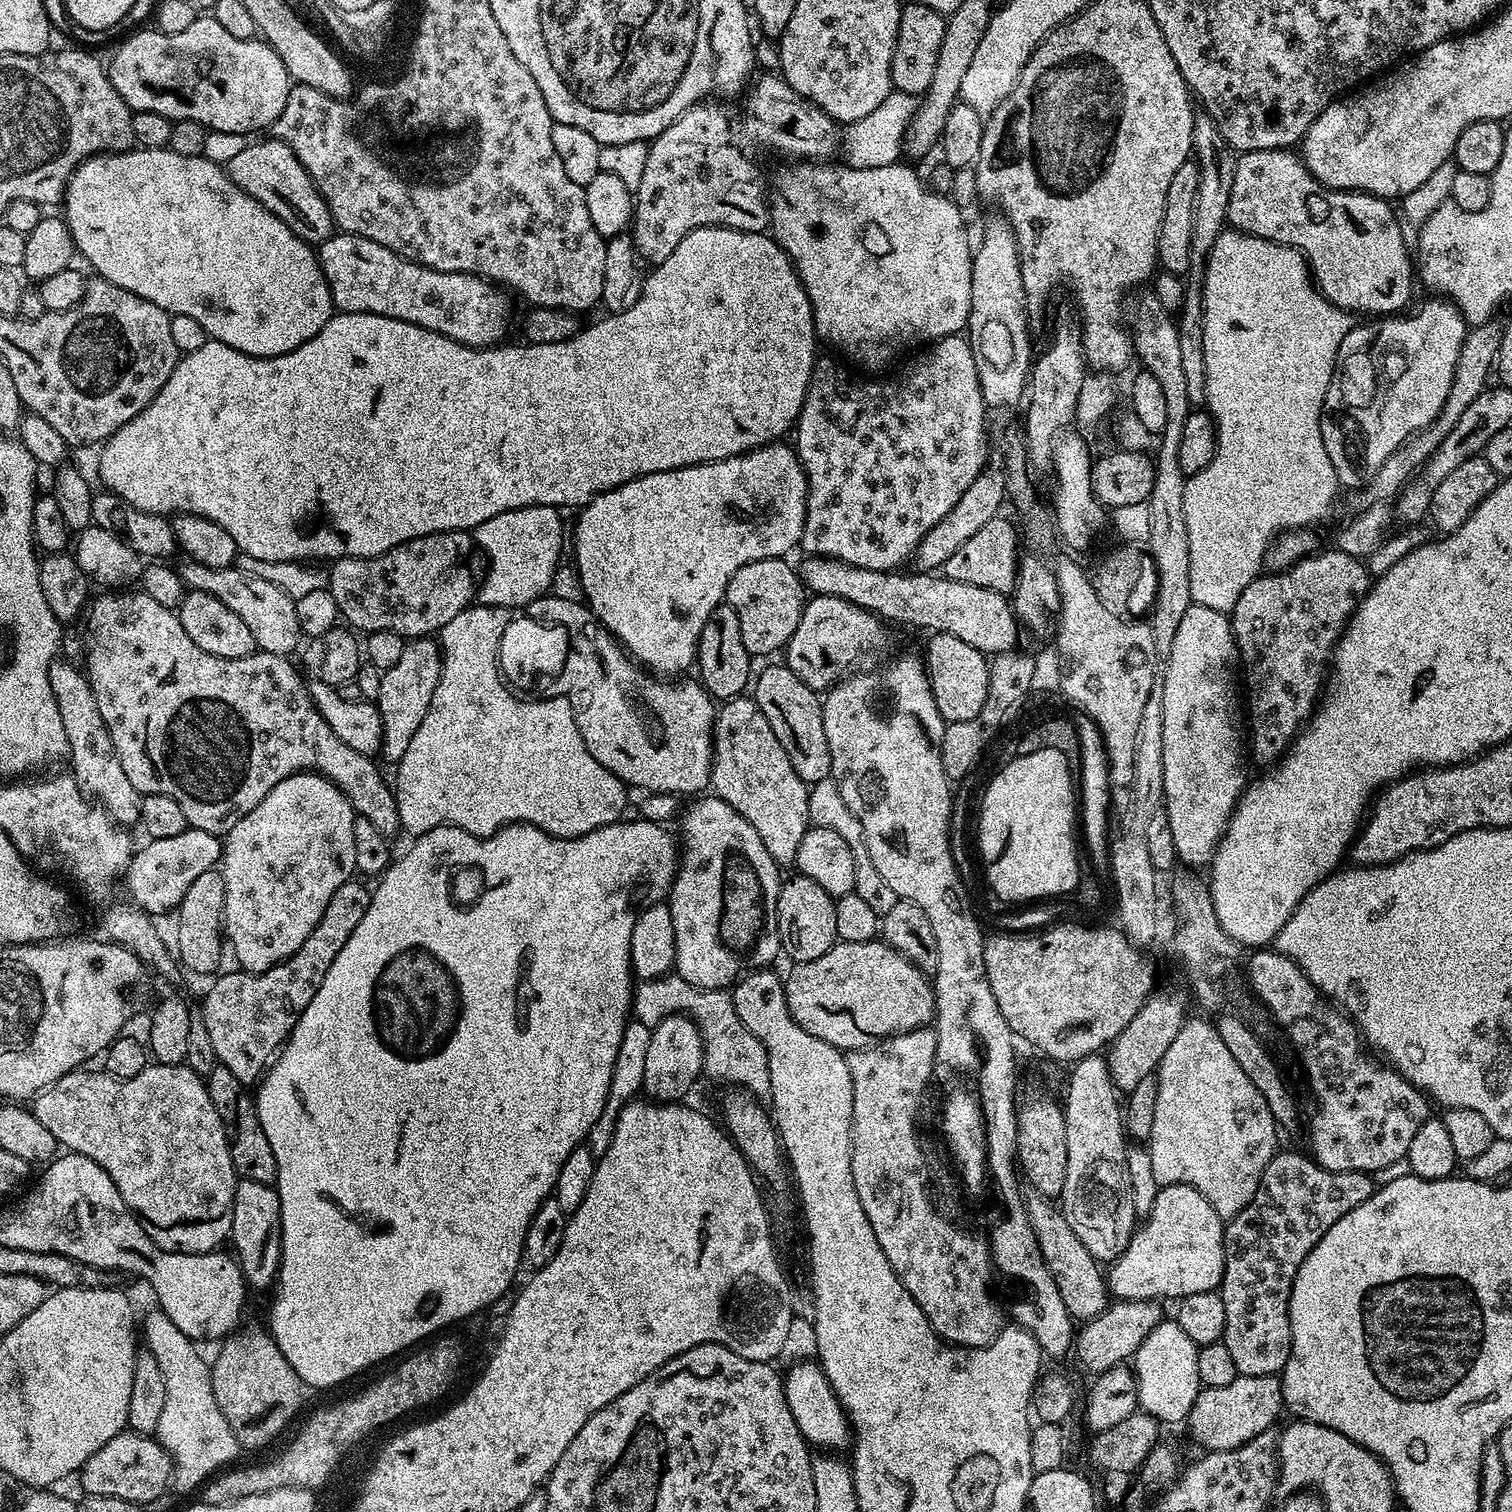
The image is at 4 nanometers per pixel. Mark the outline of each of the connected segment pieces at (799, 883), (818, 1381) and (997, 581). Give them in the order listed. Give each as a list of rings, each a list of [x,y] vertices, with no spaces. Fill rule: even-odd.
[[[799,874],[793,877],[793,880],[785,879],[780,885],[776,917],[783,955],[788,955],[792,962],[801,964],[814,958],[822,958],[826,950],[838,943],[834,926],[836,900],[829,892],[822,890],[818,882]]]
[[[797,1362],[787,1372],[783,1377],[786,1402],[804,1439],[816,1450],[847,1449],[854,1439],[852,1426],[848,1423],[848,1415],[844,1412],[840,1399],[834,1394],[823,1368],[816,1362]]]
[[[1005,518],[986,522],[982,530],[977,530],[967,542],[962,542],[950,558],[946,558],[942,569],[943,575],[954,582],[966,582],[970,586],[982,586],[995,592],[1011,593],[1016,587],[1016,570],[1020,567],[1021,533]],[[1017,530],[1017,533],[1016,533]]]

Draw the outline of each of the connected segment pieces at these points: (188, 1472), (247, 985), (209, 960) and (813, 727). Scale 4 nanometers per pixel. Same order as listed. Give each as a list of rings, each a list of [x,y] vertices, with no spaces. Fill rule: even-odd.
[[[153,1310],[145,1320],[143,1317],[142,1340],[154,1358],[158,1358],[158,1366],[162,1366],[166,1378],[166,1406],[154,1436],[172,1459],[171,1487],[180,1492],[196,1492],[205,1481],[231,1465],[231,1460],[241,1455],[242,1449],[222,1410],[218,1410],[218,1402],[214,1402],[212,1369],[209,1361],[200,1357],[196,1349],[199,1347],[193,1340],[159,1310]]]
[[[353,878],[334,890],[322,918],[318,918],[318,926],[314,926],[310,938],[298,946],[290,959],[261,973],[235,970],[225,976],[217,975],[217,980],[209,986],[202,1007],[214,1054],[217,1061],[225,1064],[230,1074],[246,1086],[255,1085],[263,1077],[266,1065],[287,1041],[298,1018],[302,1018],[306,1006],[310,1006],[318,986],[322,986],[330,962],[334,962],[338,950],[346,946],[346,938],[350,938],[358,922],[362,922],[362,914],[366,914],[372,901],[372,893],[369,885],[359,882],[364,883]]]
[[[213,870],[199,876],[190,886],[190,890],[186,890],[186,894],[182,898],[182,902],[178,905],[176,916],[176,948],[174,944],[174,952],[178,957],[179,963],[184,964],[192,972],[204,976],[207,972],[215,973],[216,967],[220,964],[220,940],[222,944],[222,925],[224,922],[224,903],[226,902],[226,886],[224,885],[223,875],[219,871]]]
[[[784,662],[772,664],[761,672],[759,669],[754,676],[754,688],[755,684],[756,705],[762,710],[762,714],[766,714],[766,722],[770,722],[770,730],[774,730],[778,742],[782,742],[782,750],[786,750],[786,758],[790,758],[794,774],[798,774],[798,778],[802,778],[809,786],[829,779],[832,774],[832,759],[830,746],[826,742],[826,730],[822,726],[822,700],[818,693],[810,686],[806,686],[806,682],[802,682],[802,678],[798,678],[798,674],[794,674],[794,670],[790,670]]]

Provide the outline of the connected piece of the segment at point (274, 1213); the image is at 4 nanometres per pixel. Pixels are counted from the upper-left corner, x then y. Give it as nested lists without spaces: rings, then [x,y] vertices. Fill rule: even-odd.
[[[240,1180],[234,1190],[232,1211],[232,1235],[230,1244],[236,1247],[234,1259],[244,1275],[245,1285],[252,1288],[271,1289],[280,1270],[280,1247],[282,1246],[282,1218],[280,1199],[275,1187],[262,1182]]]

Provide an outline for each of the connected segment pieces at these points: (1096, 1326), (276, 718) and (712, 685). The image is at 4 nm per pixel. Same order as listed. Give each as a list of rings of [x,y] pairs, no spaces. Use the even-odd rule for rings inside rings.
[[[1113,1299],[1108,1308],[1102,1314],[1095,1316],[1093,1320],[1087,1321],[1084,1328],[1075,1333],[1074,1357],[1091,1374],[1099,1374],[1119,1368],[1125,1362],[1135,1357],[1138,1346],[1146,1342],[1146,1334],[1154,1330],[1161,1320],[1165,1319],[1161,1305],[1155,1300],[1117,1300]]]
[[[143,590],[135,591],[104,594],[108,596],[100,596],[97,600],[95,597],[87,605],[83,620],[85,619],[84,632],[88,635],[84,640],[85,646],[88,647],[86,675],[94,690],[94,702],[98,702],[102,722],[106,722],[106,730],[110,730],[114,750],[122,762],[122,770],[126,770],[126,778],[130,778],[130,782],[134,782],[134,786],[139,792],[142,794],[166,794],[166,798],[174,798],[174,802],[178,802],[182,814],[186,814],[186,822],[190,828],[206,830],[210,834],[223,837],[237,822],[246,818],[246,814],[250,814],[250,810],[254,810],[254,806],[258,806],[258,802],[262,802],[262,798],[266,798],[266,794],[270,794],[270,790],[274,790],[274,786],[278,786],[278,782],[290,778],[296,772],[317,772],[319,776],[324,776],[329,782],[336,784],[338,790],[342,790],[344,797],[352,803],[356,815],[366,818],[366,822],[370,822],[378,830],[382,830],[384,836],[392,838],[395,837],[395,832],[401,831],[395,791],[390,787],[389,781],[388,784],[384,781],[379,766],[375,764],[377,761],[366,754],[358,754],[358,750],[346,746],[346,742],[342,742],[342,738],[338,738],[338,734],[334,734],[334,730],[330,730],[326,718],[322,718],[322,714],[318,714],[305,681],[303,679],[300,681],[301,673],[298,668],[298,673],[296,673],[295,666],[291,664],[293,661],[289,657],[259,650],[251,652],[246,658],[218,658],[214,654],[206,654],[206,650],[194,646],[194,642],[188,637],[186,630],[182,630],[180,617],[173,609],[154,602],[154,598],[150,598]]]
[[[722,602],[710,614],[710,618],[706,618],[706,626],[702,626],[702,634],[698,638],[698,646],[696,647],[696,663],[695,667],[700,668],[699,683],[704,685],[704,689],[708,691],[709,696],[716,702],[727,702],[735,700],[737,696],[745,691],[744,687],[749,687],[750,681],[754,676],[753,657],[748,655],[746,645],[742,643],[742,630],[738,627],[738,614],[734,614],[734,610],[727,602]]]

